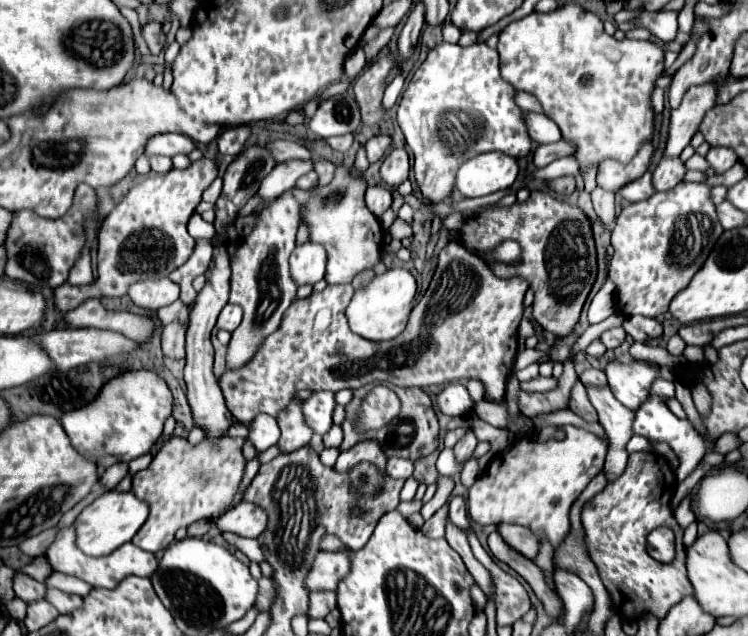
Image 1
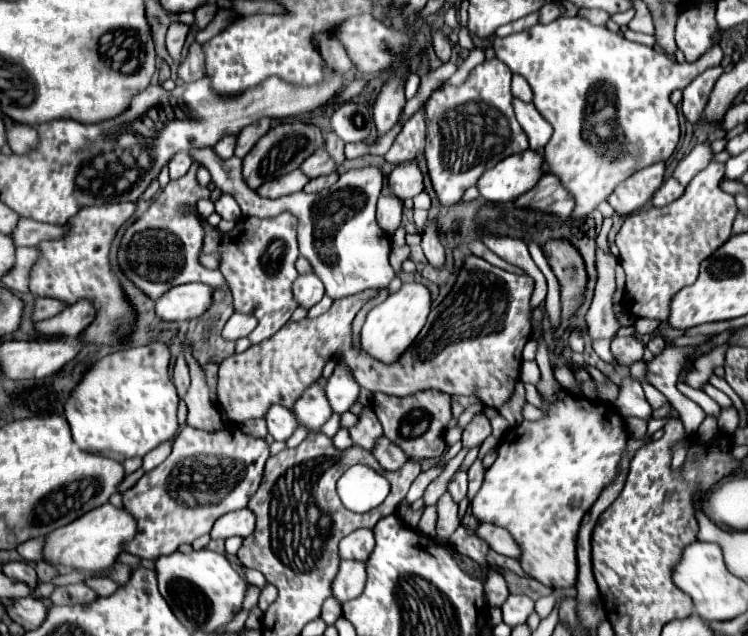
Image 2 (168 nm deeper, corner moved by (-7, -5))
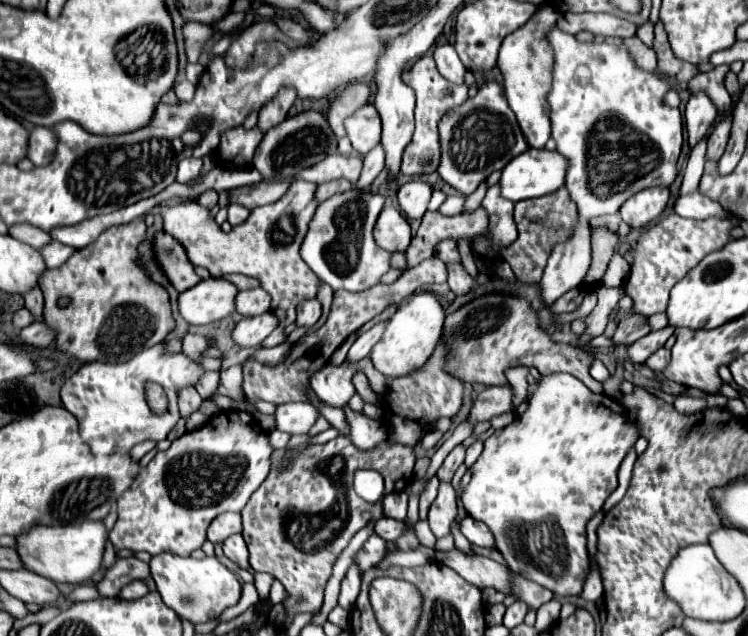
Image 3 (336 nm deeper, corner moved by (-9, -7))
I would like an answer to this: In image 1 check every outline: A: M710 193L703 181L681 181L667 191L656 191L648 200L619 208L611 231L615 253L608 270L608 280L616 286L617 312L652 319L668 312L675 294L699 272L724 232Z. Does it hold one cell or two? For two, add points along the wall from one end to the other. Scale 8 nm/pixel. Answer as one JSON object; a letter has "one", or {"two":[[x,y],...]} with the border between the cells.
{"A":"one"}

